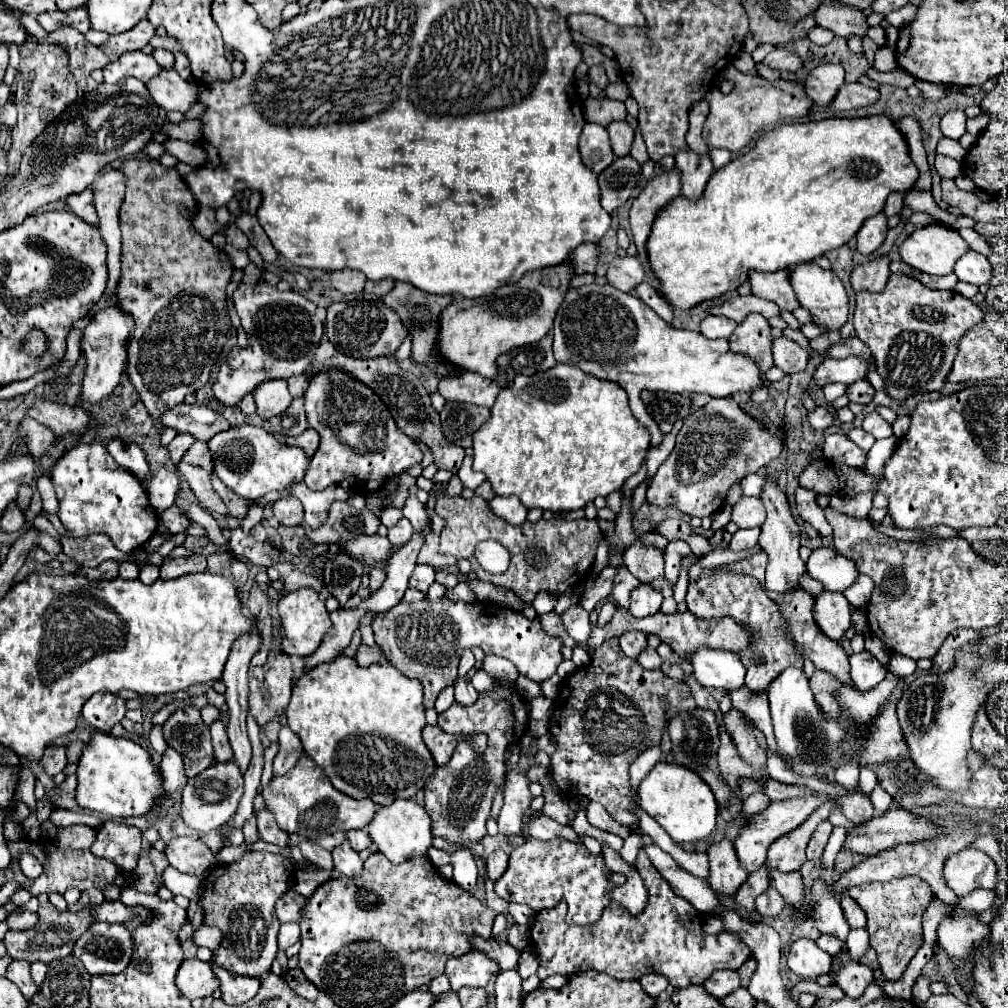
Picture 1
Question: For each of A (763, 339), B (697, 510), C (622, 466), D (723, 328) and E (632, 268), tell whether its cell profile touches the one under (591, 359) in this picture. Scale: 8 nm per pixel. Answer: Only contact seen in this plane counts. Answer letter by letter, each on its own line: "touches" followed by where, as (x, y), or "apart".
A: touches (746, 355)
B: touches (721, 397)
C: touches (622, 387)
D: touches (709, 337)
E: touches (619, 289)

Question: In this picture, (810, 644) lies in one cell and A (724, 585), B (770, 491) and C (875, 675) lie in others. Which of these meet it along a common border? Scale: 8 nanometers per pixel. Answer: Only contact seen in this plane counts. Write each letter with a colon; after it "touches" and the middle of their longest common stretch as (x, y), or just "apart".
A: touches (785, 625)
B: touches (783, 593)
C: touches (849, 670)

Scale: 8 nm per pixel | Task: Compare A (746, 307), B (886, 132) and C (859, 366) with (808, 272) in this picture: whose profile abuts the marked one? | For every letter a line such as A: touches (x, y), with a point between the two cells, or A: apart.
A: apart
B: touches (801, 263)
C: apart

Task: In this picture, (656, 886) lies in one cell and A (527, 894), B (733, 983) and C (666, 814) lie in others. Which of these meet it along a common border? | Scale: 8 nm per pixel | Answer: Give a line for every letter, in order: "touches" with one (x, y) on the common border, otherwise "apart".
A: touches (566, 912)
B: touches (719, 969)
C: apart

